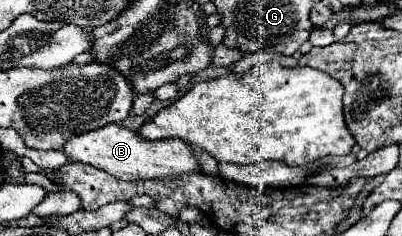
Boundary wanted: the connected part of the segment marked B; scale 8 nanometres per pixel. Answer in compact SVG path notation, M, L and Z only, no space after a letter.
M117 123L105 125L105 127L95 129L95 131L85 131L85 133L79 133L79 135L71 135L67 139L67 143L63 143L61 149L69 157L69 161L93 165L93 167L97 167L101 171L107 171L109 175L113 175L117 179L123 179L123 181L157 179L157 177L201 171L191 147L185 141L181 141L181 139L145 141L145 139L139 139L135 131L119 127Z

